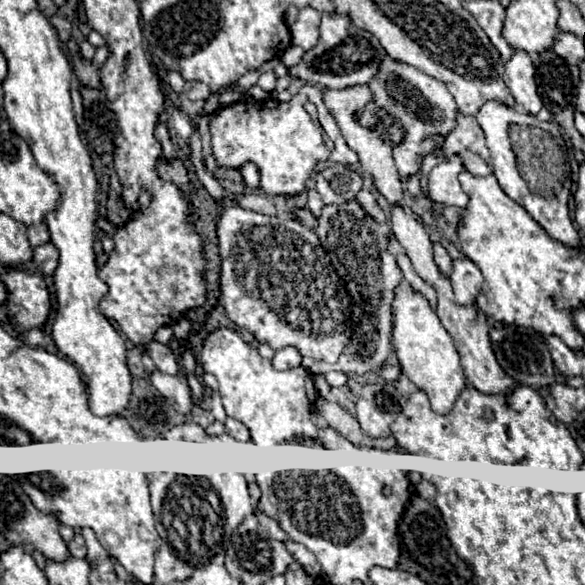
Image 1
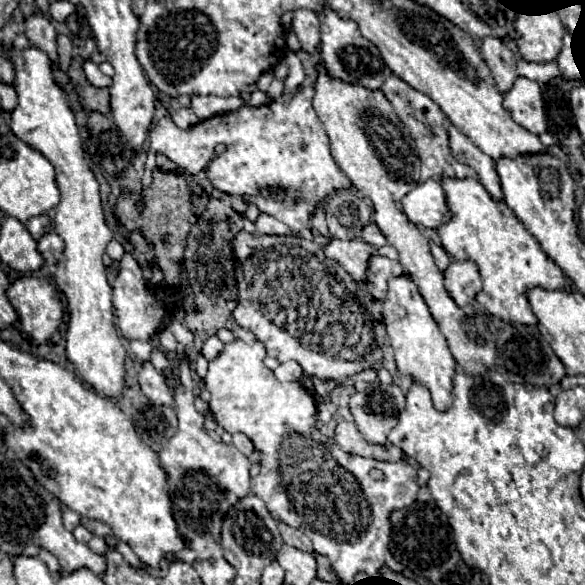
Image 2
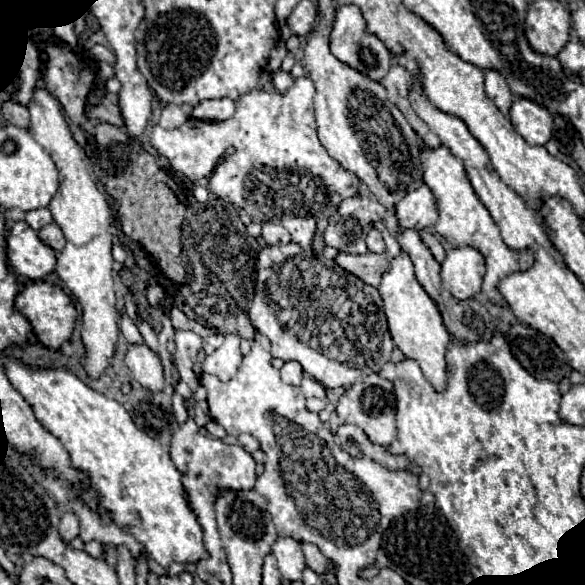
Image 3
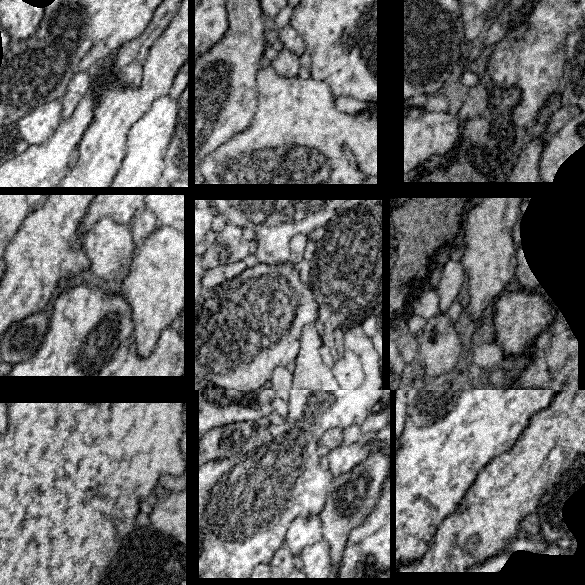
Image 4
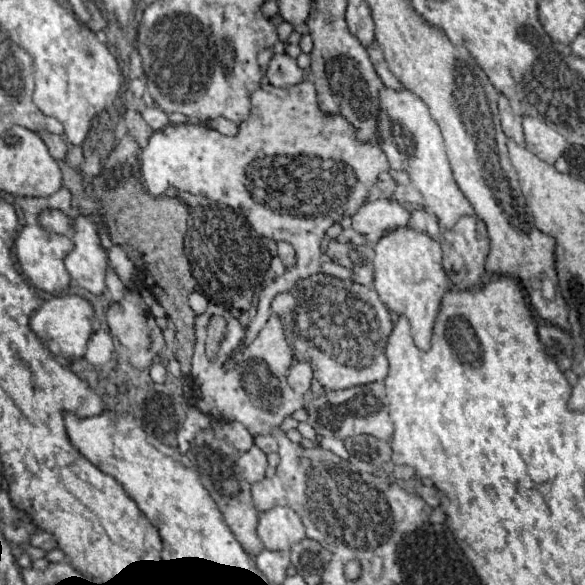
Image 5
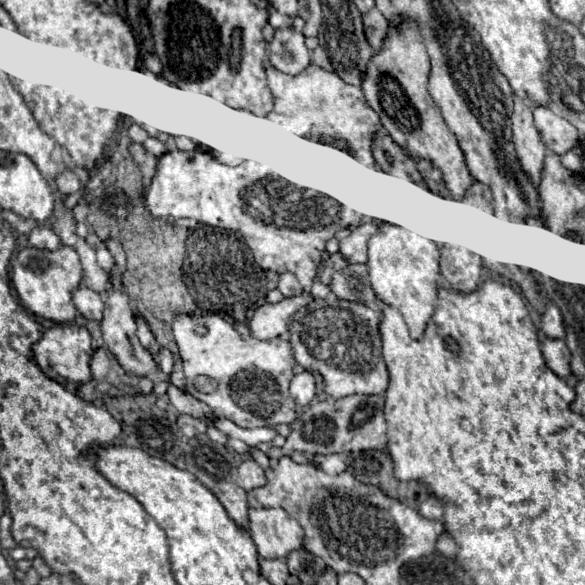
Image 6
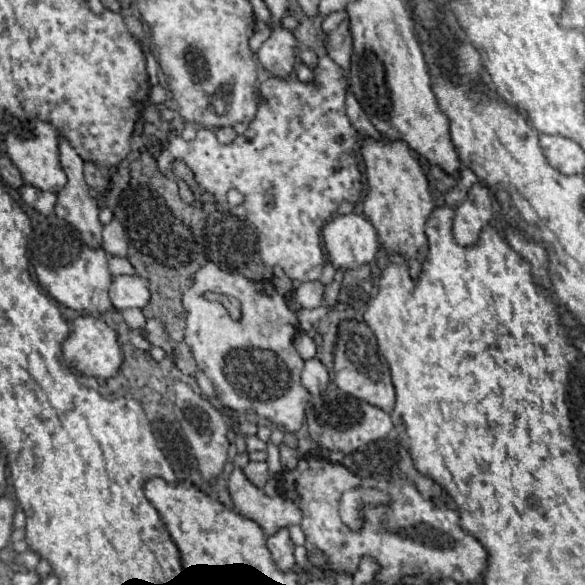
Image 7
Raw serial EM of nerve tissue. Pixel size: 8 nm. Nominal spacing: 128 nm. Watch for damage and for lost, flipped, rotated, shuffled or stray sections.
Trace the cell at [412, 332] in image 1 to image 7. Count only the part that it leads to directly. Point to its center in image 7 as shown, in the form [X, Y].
[399, 202]

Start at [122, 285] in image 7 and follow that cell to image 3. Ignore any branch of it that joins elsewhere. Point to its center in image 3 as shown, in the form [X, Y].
[86, 268]

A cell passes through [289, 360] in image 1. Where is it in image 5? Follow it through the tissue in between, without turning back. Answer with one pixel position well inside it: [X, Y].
[300, 380]

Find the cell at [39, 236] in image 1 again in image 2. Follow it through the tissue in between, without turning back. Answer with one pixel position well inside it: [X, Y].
[38, 227]

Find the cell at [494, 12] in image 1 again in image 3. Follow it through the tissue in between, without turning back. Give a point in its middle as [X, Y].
[497, 90]

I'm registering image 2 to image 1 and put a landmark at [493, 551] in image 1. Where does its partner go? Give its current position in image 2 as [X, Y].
[493, 540]

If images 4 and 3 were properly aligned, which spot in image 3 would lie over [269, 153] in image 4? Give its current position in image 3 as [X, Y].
[301, 164]

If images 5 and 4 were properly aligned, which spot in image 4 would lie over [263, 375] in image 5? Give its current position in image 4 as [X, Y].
[312, 379]

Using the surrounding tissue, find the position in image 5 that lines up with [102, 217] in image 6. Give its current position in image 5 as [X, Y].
[109, 194]

